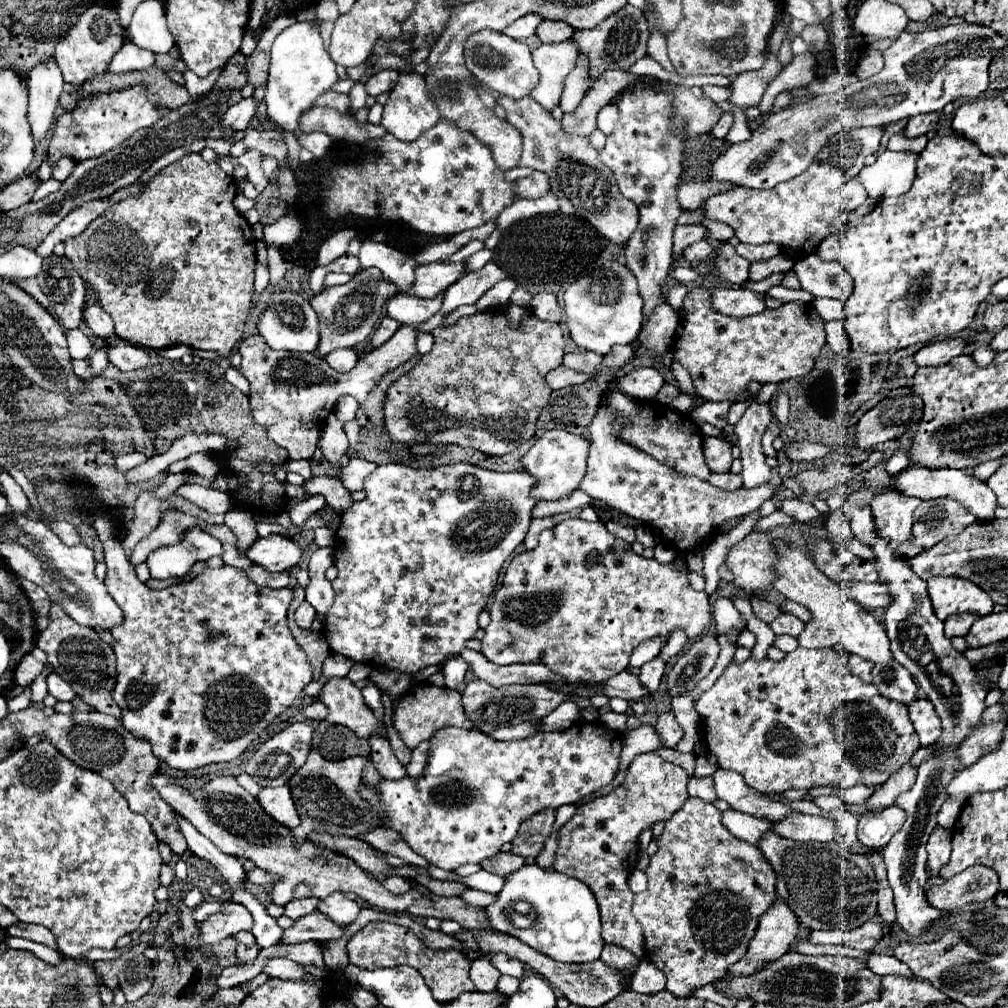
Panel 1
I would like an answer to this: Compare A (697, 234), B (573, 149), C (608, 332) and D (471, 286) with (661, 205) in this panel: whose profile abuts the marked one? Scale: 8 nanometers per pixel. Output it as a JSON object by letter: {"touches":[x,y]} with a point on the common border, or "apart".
{"A":{"touches":[672,242]},"B":{"touches":[622,194]},"C":{"touches":[638,289]},"D":"apart"}

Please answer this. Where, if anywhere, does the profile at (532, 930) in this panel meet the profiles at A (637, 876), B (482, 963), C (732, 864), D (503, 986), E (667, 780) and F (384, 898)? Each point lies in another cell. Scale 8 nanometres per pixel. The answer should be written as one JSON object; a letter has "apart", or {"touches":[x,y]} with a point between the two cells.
{"A":"apart","B":"apart","C":"apart","D":"apart","E":{"touches":[592,894]},"F":{"touches":[487,917]}}

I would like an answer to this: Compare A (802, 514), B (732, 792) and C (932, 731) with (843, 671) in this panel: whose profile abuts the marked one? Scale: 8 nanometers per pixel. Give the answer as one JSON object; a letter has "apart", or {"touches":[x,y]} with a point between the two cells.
{"A":"apart","B":{"touches":[744,780]},"C":{"touches":[913,727]}}

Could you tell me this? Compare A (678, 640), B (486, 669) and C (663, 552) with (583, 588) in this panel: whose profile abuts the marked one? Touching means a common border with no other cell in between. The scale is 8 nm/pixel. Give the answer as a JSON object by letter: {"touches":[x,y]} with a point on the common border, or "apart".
{"A":{"touches":[683,633]},"B":{"touches":[523,663]},"C":{"touches":[661,563]}}

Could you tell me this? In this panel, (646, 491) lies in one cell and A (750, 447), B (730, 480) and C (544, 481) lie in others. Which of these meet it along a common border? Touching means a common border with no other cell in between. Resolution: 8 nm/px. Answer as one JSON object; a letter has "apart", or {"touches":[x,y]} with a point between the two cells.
{"A":{"touches":[755,487]},"B":{"touches":[723,489]},"C":{"touches":[586,466]}}

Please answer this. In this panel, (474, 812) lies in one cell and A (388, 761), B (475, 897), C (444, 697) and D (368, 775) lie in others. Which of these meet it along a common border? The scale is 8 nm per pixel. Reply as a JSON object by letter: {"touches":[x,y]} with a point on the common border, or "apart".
{"A":{"touches":[394,780]},"B":"apart","C":{"touches":[451,726]},"D":{"touches":[371,785]}}

